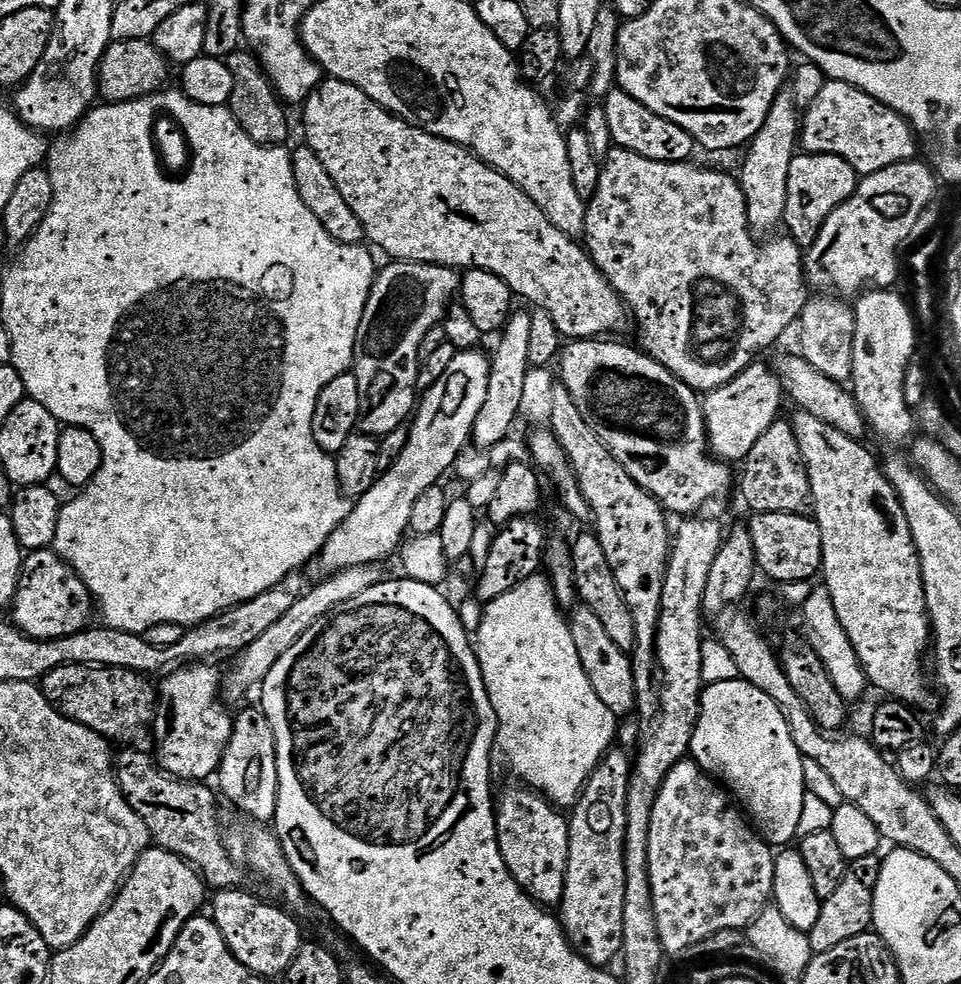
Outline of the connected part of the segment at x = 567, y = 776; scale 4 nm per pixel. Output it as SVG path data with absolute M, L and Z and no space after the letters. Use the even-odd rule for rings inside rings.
M547 575L526 578L514 590L506 590L502 598L487 601L482 626L474 633L474 647L486 694L490 694L490 706L494 706L496 715L494 748L499 763L501 760L520 779L517 781L521 785L535 788L561 810L571 809L600 759L617 743L618 718L598 698L594 686L590 686L590 678L586 678L586 670L582 670L582 658L578 658L568 621L556 603Z

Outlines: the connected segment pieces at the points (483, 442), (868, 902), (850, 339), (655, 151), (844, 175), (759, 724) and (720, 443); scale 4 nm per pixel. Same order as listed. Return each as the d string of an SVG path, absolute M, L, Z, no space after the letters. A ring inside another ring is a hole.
M526 310L513 311L511 322L504 325L499 333L500 341L496 349L490 352L492 373L490 374L490 386L486 386L486 402L482 402L482 410L478 410L478 418L474 418L471 443L480 448L496 448L512 432L516 419L521 419L520 407L522 406L522 393L525 387L526 374L529 370L530 358L530 318L532 312Z
M873 854L849 863L842 882L838 882L838 890L834 890L834 894L830 894L830 898L823 901L818 922L815 923L812 932L808 933L813 953L834 950L834 946L842 946L842 942L850 942L850 938L858 938L858 934L872 928L874 890L880 873L880 862L881 857Z
M820 294L809 299L804 305L798 321L800 328L799 355L803 356L814 370L818 370L831 380L848 382L852 379L852 359L854 358L854 326L856 313L851 303L836 294Z
M619 86L613 88L612 93L602 101L602 107L615 147L642 154L642 158L650 158L654 162L683 164L693 159L692 151L697 151L698 145L689 132L682 130L682 126L662 118L662 114L654 114L654 110L642 106L638 98L630 98L630 94L626 94Z
M809 152L797 154L790 162L790 178L786 182L786 210L783 227L787 235L801 250L806 250L816 241L826 218L842 206L854 194L858 173L846 162L830 154Z
M737 678L705 687L690 756L709 776L724 776L727 791L755 821L769 844L788 846L797 839L806 793L805 759L790 738L790 726L782 710L758 686Z
M754 362L742 374L734 377L729 384L715 388L703 397L704 421L708 431L708 447L717 459L725 462L743 462L754 450L754 442L770 430L780 412L780 399L786 393L780 377L771 367ZM780 412L780 413L779 413Z

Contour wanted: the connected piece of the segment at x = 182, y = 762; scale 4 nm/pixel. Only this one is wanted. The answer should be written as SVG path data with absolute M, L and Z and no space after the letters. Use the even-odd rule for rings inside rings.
M192 662L169 671L158 684L158 703L150 725L150 736L156 739L154 759L177 780L204 782L207 776L215 777L232 737L234 716L220 701L220 672L216 668L208 662Z

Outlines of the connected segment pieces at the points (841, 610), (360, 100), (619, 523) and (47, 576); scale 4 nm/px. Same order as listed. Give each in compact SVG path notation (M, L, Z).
M796 410L793 413L790 423L810 478L810 508L822 530L822 584L828 589L830 598L834 598L838 622L842 622L842 630L846 630L854 654L858 654L869 685L885 692L885 697L923 710L931 702L932 692L934 696L929 673L928 676L924 673L924 651L930 648L930 625L924 583L920 578L920 559L912 544L910 524L902 514L900 500L884 477L878 460L860 445L859 439L842 434L842 430L834 430L834 426L814 418L809 412Z
M331 78L321 79L317 88L304 101L302 111L304 111L304 136L308 139L305 140L307 147L312 148L314 154L318 154L318 158L322 158L322 166L326 166L330 178L334 178L334 186L338 186L338 190L342 190L342 198L346 198L350 210L354 210L354 214L358 214L358 222L362 222L367 243L369 245L377 244L386 255L392 256L388 258L396 262L437 264L443 268L457 270L470 268L490 270L494 274L498 274L498 278L502 278L502 282L506 282L506 286L510 286L513 297L525 296L532 306L546 310L550 314L550 318L554 318L554 326L558 326L561 337L567 338L569 341L607 337L623 322L624 316L626 320L623 300L614 290L614 286L608 284L608 279L598 271L587 251L573 237L562 234L562 230L558 230L558 226L554 226L554 222L550 222L550 218L546 218L546 214L542 214L542 210L538 210L536 203L517 184L510 182L510 178L506 178L500 172L495 172L489 164L483 164L471 150L406 123L394 113L387 112L382 106L378 106L378 102L374 102L365 92L358 90L358 86L350 86L350 82Z
M562 382L553 386L550 431L556 435L566 458L572 463L572 472L588 503L590 520L596 523L594 535L602 542L606 562L614 570L616 585L624 593L624 601L634 618L634 646L630 653L634 670L636 712L647 722L655 721L660 710L660 690L656 667L656 635L662 604L662 582L668 569L670 551L670 528L666 510L651 494L642 490L630 474L610 454L610 450L586 426L582 410L574 406L570 390Z
M52 548L28 552L20 567L20 585L10 605L11 623L32 640L61 640L93 623L94 601L86 582Z

